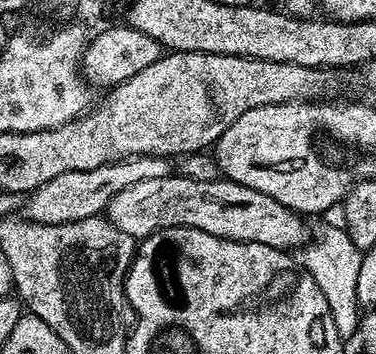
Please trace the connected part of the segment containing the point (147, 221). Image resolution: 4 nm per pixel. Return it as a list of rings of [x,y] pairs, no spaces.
[[[170,173],[158,179],[144,179],[139,185],[115,193],[107,208],[107,218],[115,229],[123,229],[134,241],[146,239],[151,233],[168,227],[203,229],[215,237],[234,239],[246,245],[258,243],[288,252],[289,247],[304,247],[311,235],[306,220],[287,205],[251,189],[247,185],[233,183],[220,177],[213,181],[197,181],[178,173]]]

